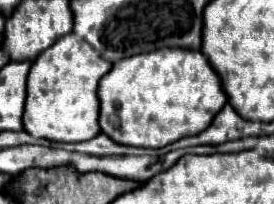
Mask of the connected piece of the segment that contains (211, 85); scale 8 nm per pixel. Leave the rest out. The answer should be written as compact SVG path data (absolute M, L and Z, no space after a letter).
M167 47L163 51L138 54L115 63L113 69L99 81L97 99L101 133L105 133L111 141L119 145L147 149L159 149L177 139L201 133L227 101L221 89L219 75L211 69L209 61L201 55L201 51L171 51Z

